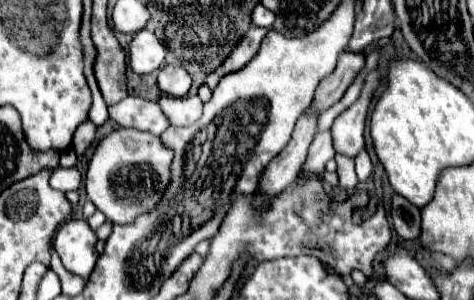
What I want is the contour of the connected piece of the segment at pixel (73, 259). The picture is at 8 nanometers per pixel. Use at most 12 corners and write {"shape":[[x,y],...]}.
{"shape":[[84,219],[64,223],[54,239],[62,265],[88,277],[96,235]]}

